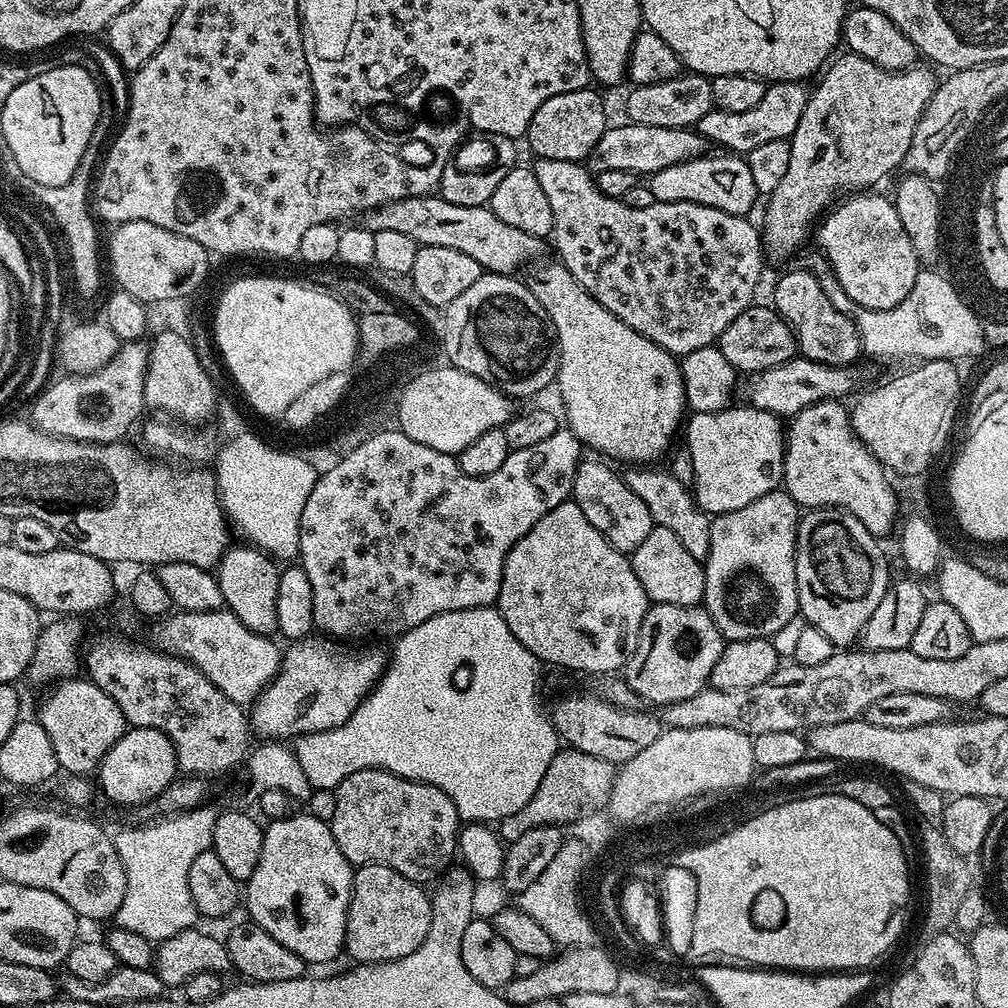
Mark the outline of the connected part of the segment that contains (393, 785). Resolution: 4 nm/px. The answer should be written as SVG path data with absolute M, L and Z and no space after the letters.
M367 768L358 770L358 774L350 774L350 778L334 789L334 795L336 805L334 818L330 822L332 833L342 854L353 866L390 866L398 870L398 874L424 886L427 880L434 879L440 871L443 873L449 867L447 864L451 862L452 855L457 855L457 835L462 821L454 802L438 786L423 784L421 780L407 780L392 772L384 772L381 768Z

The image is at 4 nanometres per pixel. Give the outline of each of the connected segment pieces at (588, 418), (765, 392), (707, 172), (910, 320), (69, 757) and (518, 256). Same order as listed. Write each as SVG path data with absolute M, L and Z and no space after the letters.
M544 262L527 269L526 283L548 311L556 331L560 369L554 384L560 387L564 399L567 427L585 449L593 448L609 461L625 460L628 466L659 461L656 459L669 451L668 443L679 428L681 431L686 416L677 357L610 314L574 279L565 264L540 263Z
M795 356L782 366L751 373L743 379L740 390L751 407L766 410L781 418L791 418L802 409L822 400L843 399L856 384L852 368L824 365L803 356Z
M709 154L699 160L678 162L653 172L650 187L657 202L694 202L702 206L710 206L714 210L722 210L731 216L748 216L755 206L758 193L754 179L750 174L747 159L737 158L732 154Z
M933 272L929 278L920 278L914 282L914 290L906 294L906 298L896 302L892 307L861 307L851 309L850 317L856 324L860 335L860 346L863 355L873 356L876 360L912 360L908 362L923 362L925 360L950 360L961 362L967 356L980 356L986 349L984 341L985 325L980 325L978 317L972 313L971 303L960 303L949 283L944 284Z
M80 679L57 683L38 713L40 724L46 734L50 734L50 746L54 746L60 768L73 777L87 777L88 772L95 773L104 756L126 731L126 721L122 710L118 710L118 702L114 702L114 698L93 684L91 679Z
M439 194L391 200L388 204L383 204L381 208L373 208L363 217L362 224L363 227L375 233L382 230L398 230L398 234L406 234L414 238L414 242L421 246L450 246L450 250L462 250L462 254L474 258L474 262L482 265L485 273L519 273L520 267L523 269L531 265L537 258L543 257L540 255L544 252L545 241L541 237L526 234L526 230L518 230L518 226L510 226L510 222L502 222L502 218L498 218L498 214L494 214L491 207L454 206L454 202L446 202Z

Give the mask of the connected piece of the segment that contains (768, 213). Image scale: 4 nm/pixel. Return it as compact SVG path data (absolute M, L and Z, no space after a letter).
M844 54L838 58L838 66L860 66L860 68L872 68L874 70L874 92L836 92L836 84L828 84L828 92L824 90L817 90L816 87L811 89L808 102L805 110L802 111L802 116L798 121L797 129L794 130L790 137L790 166L787 167L786 174L783 175L782 182L779 183L778 188L775 189L771 195L767 197L768 209L764 212L765 224L762 224L762 243L769 253L772 252L776 256L788 256L804 239L809 239L810 233L813 231L814 225L843 197L845 194L859 194L865 190L871 189L872 184L876 184L879 180L884 180L897 167L898 169L903 165L906 154L912 145L912 139L916 133L916 127L920 125L920 120L924 116L924 111L928 109L928 104L932 100L938 87L938 76L931 72L933 69L920 68L921 66L913 66L904 69L902 72L887 72L878 66L874 66L874 62L870 62L861 56L853 56L851 54Z

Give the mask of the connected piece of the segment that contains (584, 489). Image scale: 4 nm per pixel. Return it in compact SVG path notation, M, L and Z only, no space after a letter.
M587 460L577 465L575 480L572 483L572 499L583 516L599 533L601 533L616 549L630 554L642 544L654 527L652 515L646 504L632 490L621 475L610 468L605 461Z

